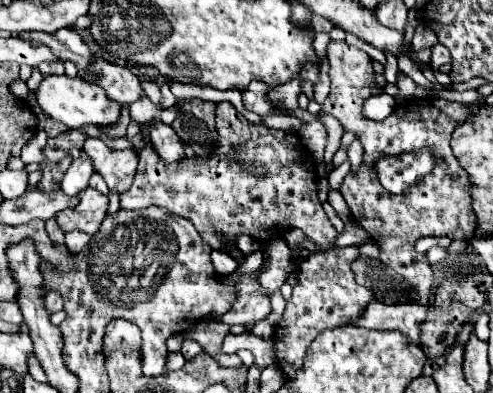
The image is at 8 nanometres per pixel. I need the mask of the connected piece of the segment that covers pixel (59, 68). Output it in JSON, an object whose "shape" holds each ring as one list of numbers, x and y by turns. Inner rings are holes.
{"shape":[[55,61,55,63,41,63,37,69,41,71,41,75,43,75,43,77,65,73,65,69,63,69,63,63,61,63,61,61]]}

